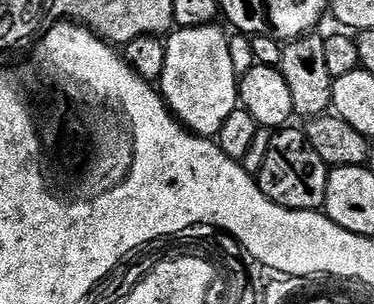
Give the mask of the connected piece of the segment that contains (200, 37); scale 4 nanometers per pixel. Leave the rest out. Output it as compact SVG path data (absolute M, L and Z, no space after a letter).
M213 23L189 29L177 28L167 38L166 68L162 70L158 82L160 96L172 110L177 121L190 132L209 139L219 138L222 127L226 127L226 119L230 119L230 115L238 108L238 76L230 57L230 37L218 26L219 24Z

